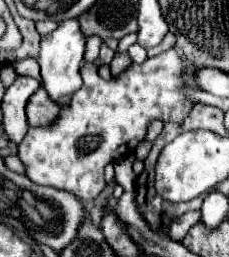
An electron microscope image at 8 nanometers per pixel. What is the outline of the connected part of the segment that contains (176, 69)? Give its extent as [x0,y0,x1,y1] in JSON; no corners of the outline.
[19,48,193,204]

